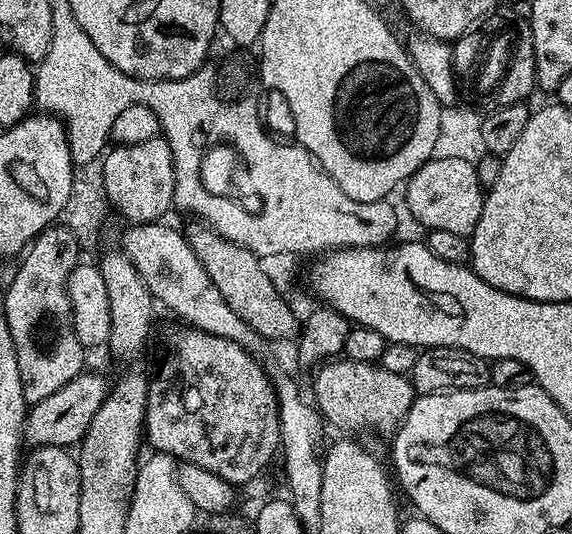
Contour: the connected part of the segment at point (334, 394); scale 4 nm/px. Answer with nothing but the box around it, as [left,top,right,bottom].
[313,359,416,434]

